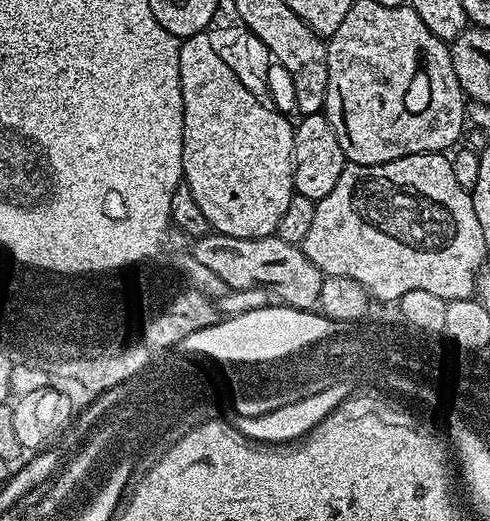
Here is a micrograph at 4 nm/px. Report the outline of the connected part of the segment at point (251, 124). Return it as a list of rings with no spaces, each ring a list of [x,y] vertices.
[[[206,33],[190,35],[188,39],[182,40],[179,45],[179,80],[181,81],[181,97],[183,98],[183,177],[185,187],[191,190],[191,199],[194,206],[201,213],[205,213],[208,224],[218,234],[229,237],[241,237],[242,239],[263,239],[266,235],[275,235],[277,221],[285,213],[289,205],[289,197],[295,195],[295,158],[293,157],[293,145],[295,144],[295,128],[292,120],[287,120],[281,112],[275,111],[274,106],[266,107],[260,105],[257,97],[252,97],[237,81],[233,69],[217,57],[217,52],[209,45],[209,37]]]

